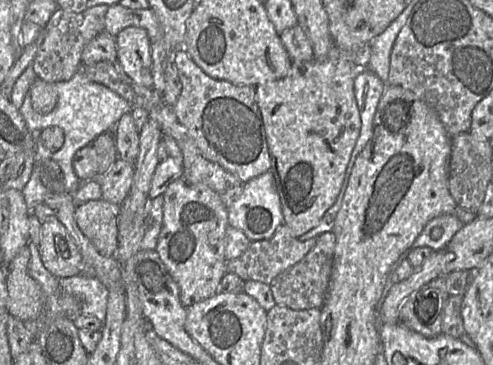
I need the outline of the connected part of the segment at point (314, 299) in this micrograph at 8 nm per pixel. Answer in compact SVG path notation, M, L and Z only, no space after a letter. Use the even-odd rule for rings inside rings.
M333 231L321 234L301 261L276 276L269 284L275 303L294 310L321 308L330 283L335 245L336 236Z

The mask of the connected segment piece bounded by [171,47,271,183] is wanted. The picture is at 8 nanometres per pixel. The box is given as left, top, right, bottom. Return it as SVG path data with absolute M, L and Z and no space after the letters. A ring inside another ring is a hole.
M183 47L174 51L171 61L181 81L181 93L172 108L201 154L236 175L243 183L271 170L266 131L255 87L209 77Z

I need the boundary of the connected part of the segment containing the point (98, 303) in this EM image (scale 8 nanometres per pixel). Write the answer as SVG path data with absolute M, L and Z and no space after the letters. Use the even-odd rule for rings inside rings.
M83 274L58 278L61 291L77 297L82 304L82 315L94 316L103 324L107 314L108 288L95 276Z

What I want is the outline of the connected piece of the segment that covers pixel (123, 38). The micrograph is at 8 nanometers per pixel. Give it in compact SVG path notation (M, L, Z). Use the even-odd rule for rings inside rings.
M130 26L115 37L117 59L125 73L138 85L151 88L152 57L151 42L147 31Z

